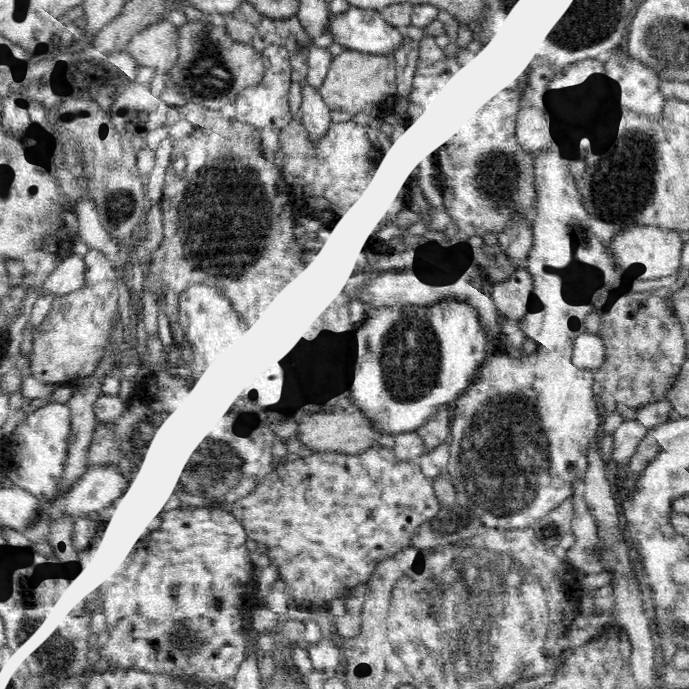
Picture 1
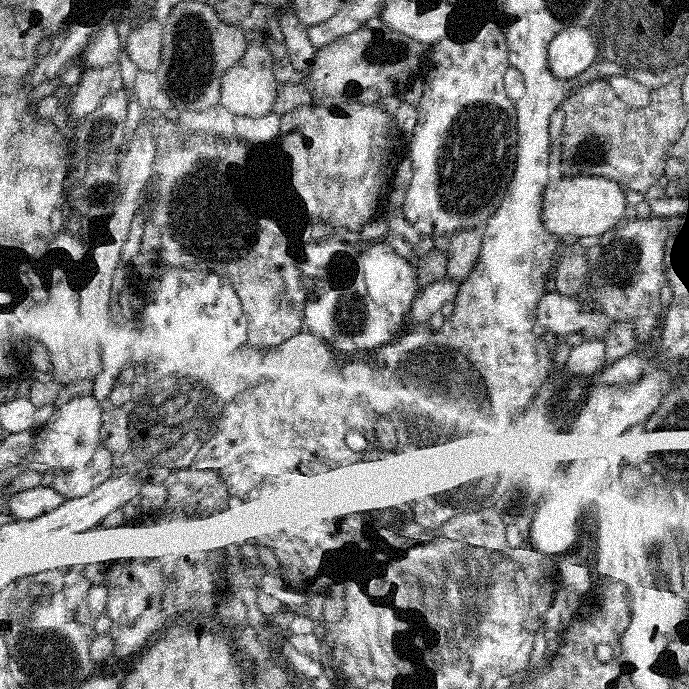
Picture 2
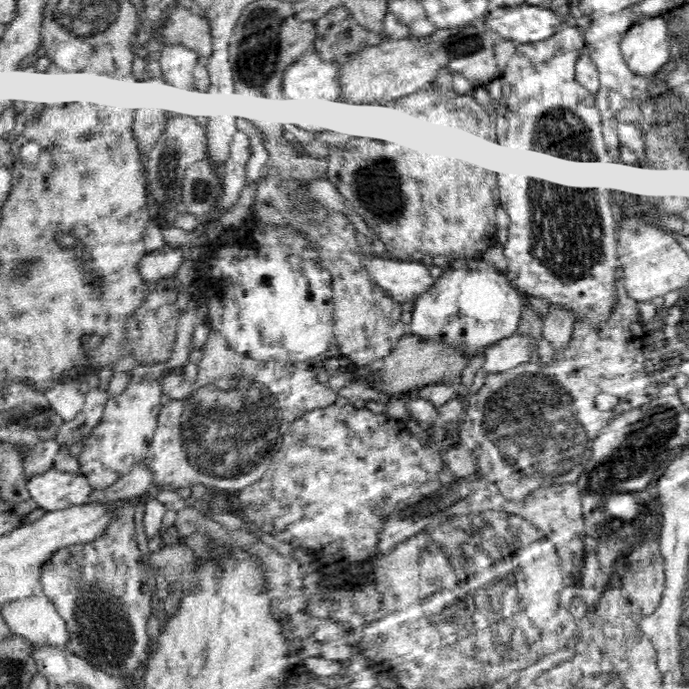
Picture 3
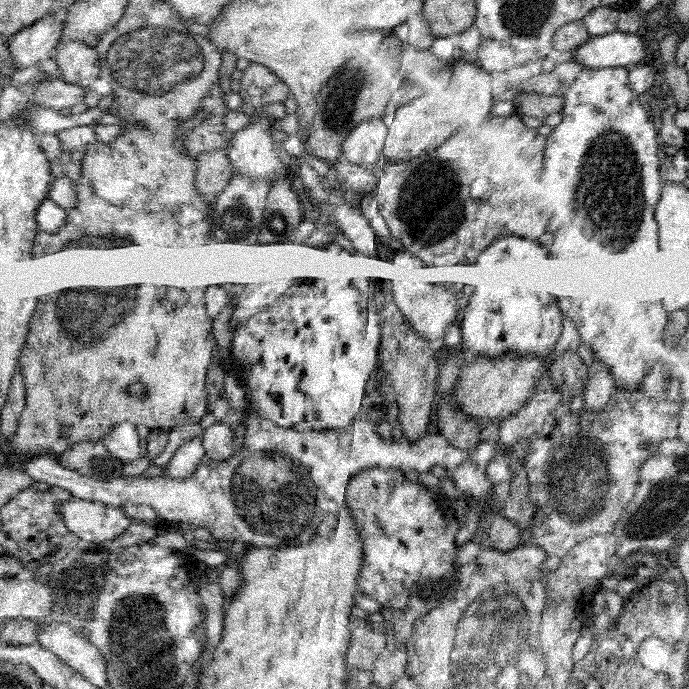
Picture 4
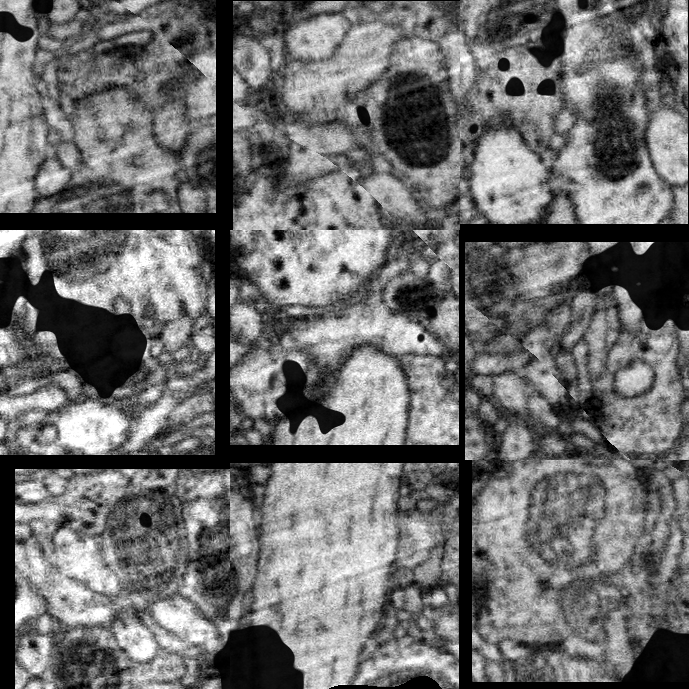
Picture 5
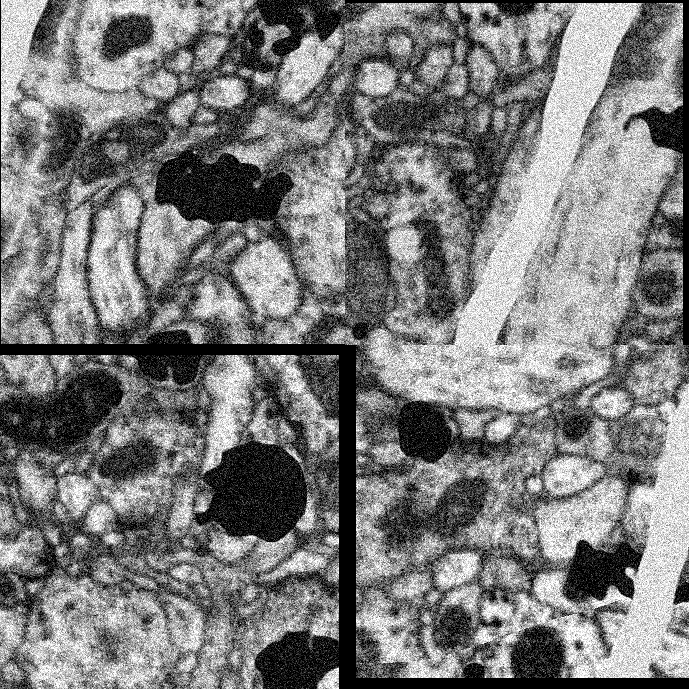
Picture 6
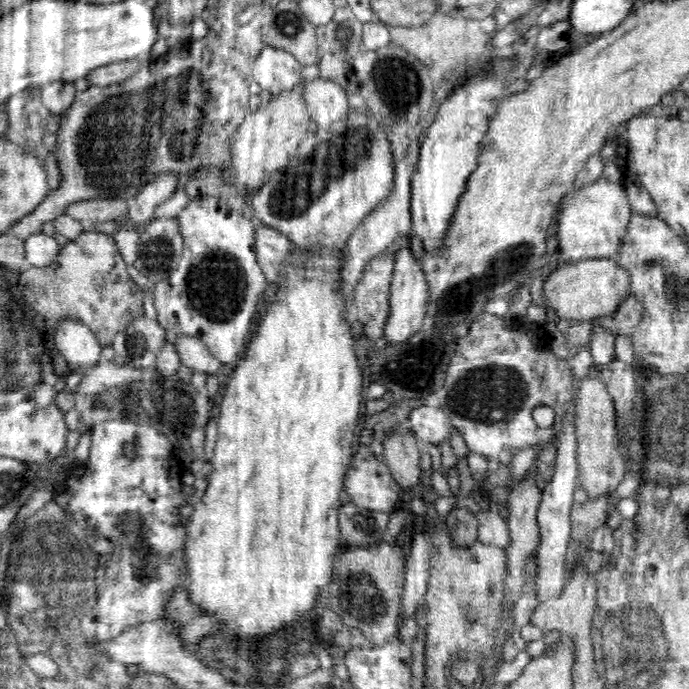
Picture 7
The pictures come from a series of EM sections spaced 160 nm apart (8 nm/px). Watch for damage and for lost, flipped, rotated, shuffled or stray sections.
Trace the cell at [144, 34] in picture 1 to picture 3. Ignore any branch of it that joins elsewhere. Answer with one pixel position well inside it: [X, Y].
[183, 26]

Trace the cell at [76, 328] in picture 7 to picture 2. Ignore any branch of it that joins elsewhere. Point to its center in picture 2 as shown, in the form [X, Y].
[16, 417]

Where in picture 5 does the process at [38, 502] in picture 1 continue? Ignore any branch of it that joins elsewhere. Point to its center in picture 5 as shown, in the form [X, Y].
[91, 428]

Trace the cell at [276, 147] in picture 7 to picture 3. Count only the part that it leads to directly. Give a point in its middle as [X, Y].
[401, 66]

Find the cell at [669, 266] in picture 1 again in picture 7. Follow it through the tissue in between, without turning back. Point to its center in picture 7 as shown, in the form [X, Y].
[593, 222]

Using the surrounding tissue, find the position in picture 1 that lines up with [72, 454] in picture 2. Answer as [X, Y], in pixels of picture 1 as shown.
[53, 456]

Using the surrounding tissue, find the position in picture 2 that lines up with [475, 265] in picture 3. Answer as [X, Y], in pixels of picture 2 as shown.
[370, 239]

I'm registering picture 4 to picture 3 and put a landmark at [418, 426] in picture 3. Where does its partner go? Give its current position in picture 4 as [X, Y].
[464, 483]

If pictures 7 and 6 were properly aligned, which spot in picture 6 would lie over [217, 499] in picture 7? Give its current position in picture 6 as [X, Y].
[507, 215]

